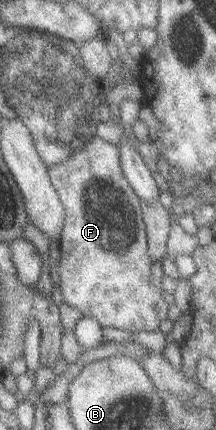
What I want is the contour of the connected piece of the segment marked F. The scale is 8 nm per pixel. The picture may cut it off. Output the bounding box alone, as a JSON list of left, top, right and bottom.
[47,136,170,334]

